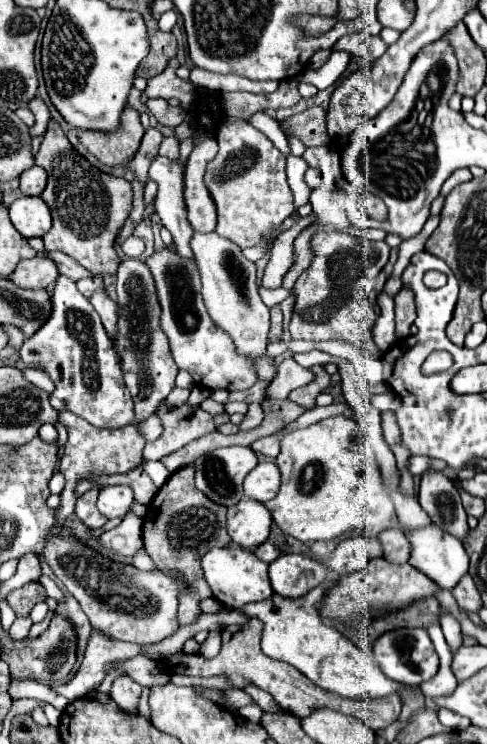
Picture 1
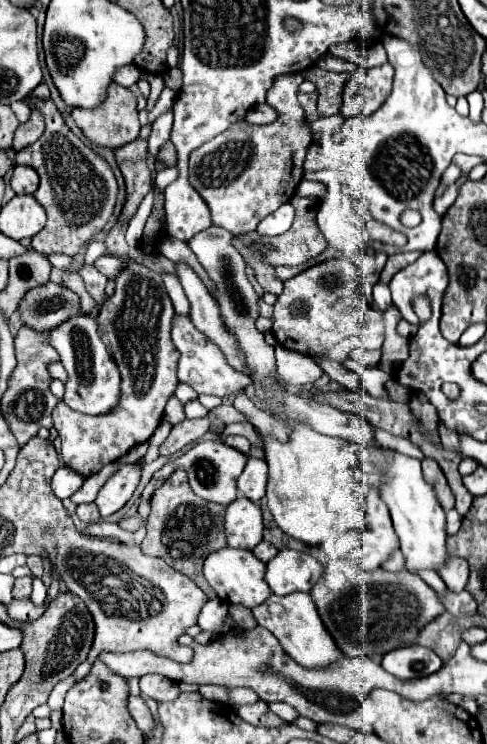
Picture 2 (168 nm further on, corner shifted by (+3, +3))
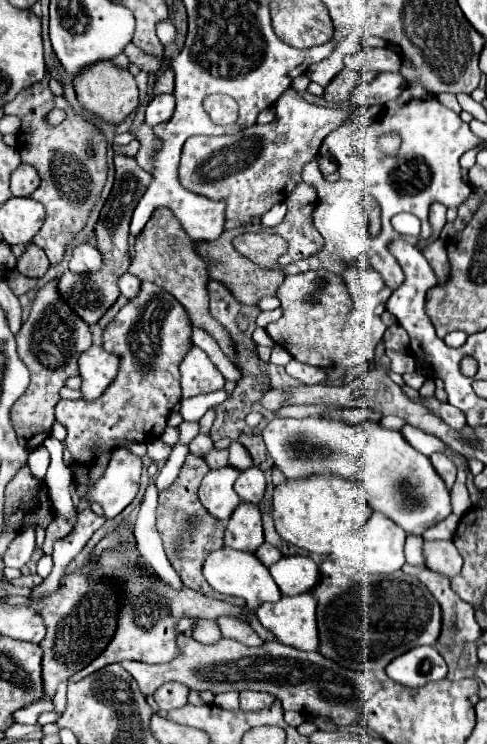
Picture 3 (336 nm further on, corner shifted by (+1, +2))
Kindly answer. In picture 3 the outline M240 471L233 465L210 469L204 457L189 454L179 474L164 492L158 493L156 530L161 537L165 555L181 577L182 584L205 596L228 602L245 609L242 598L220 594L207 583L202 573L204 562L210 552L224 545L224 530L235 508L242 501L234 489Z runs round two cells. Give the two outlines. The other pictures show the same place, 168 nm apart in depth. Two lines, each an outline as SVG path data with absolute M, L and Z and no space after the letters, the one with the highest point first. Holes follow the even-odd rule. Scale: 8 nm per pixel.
M189 454L181 467L179 474L164 492L158 493L158 505L156 508L156 530L161 537L165 555L181 577L182 584L205 596L228 602L228 604L245 609L246 602L242 598L220 594L207 583L202 573L204 562L210 552L219 550L224 545L224 530L226 521L214 519L205 506L199 501L198 488L201 480L209 471L210 466L204 457Z
M233 465L209 469L198 488L199 501L214 519L228 521L242 501L234 489L240 471Z

